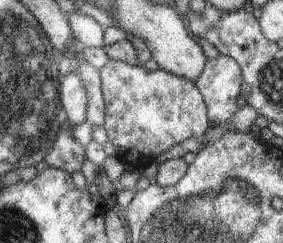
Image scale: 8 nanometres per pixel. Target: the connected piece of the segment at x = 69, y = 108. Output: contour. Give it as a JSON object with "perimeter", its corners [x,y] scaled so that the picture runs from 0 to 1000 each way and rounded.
{"perimeter":[[[283,296],[240,300],[219,333],[219,424],[261,514],[304,502],[311,416],[311,374]]]}

